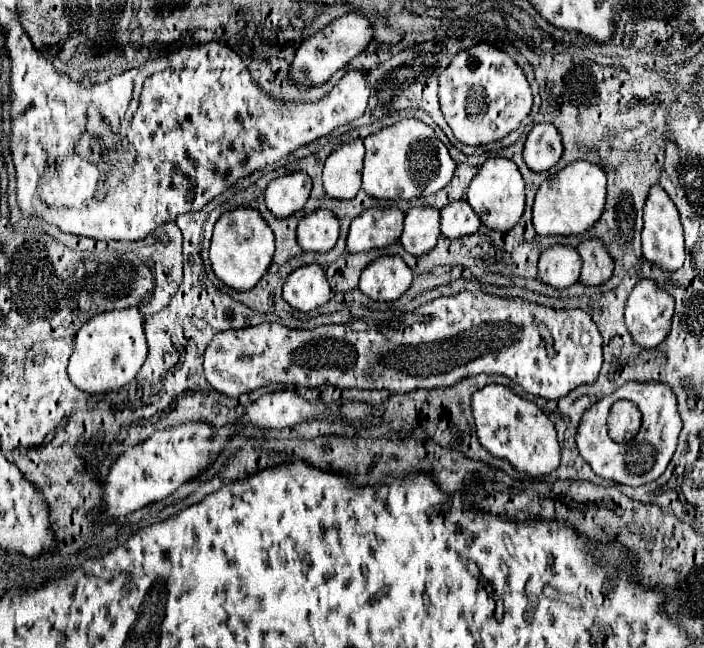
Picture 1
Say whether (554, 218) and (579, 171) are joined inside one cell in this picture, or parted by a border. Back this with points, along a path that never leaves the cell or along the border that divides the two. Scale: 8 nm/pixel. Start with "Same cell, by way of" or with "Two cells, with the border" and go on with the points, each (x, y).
Same cell, by way of (559, 218)

